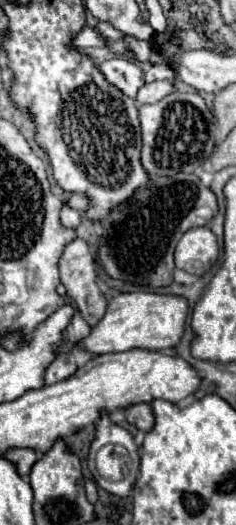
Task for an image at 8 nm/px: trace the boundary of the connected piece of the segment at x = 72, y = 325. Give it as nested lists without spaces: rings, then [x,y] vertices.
[[[71,302],[71,306],[75,308],[75,314],[73,314],[73,318],[71,318],[71,322],[69,322],[69,326],[67,326],[67,338],[69,338],[69,342],[81,342],[87,334],[89,334],[89,324],[81,318],[81,314],[79,314],[79,310],[77,310],[77,306]]]

